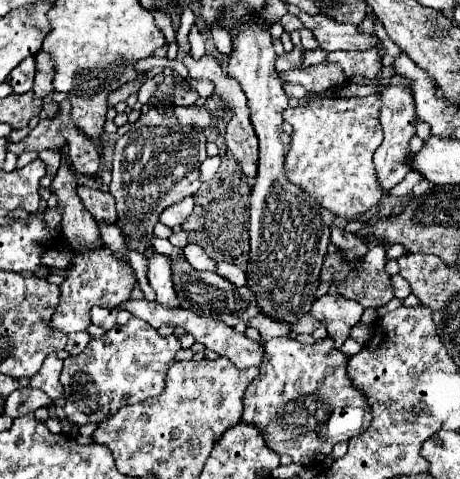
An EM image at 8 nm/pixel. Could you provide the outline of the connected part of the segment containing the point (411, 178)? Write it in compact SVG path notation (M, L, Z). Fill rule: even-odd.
M408 171L408 175L396 185L396 187L392 187L390 191L388 191L388 195L394 195L394 197L400 197L400 195L406 195L406 193L410 193L412 191L412 187L418 183L418 181L422 181L422 175L418 173L418 171Z

